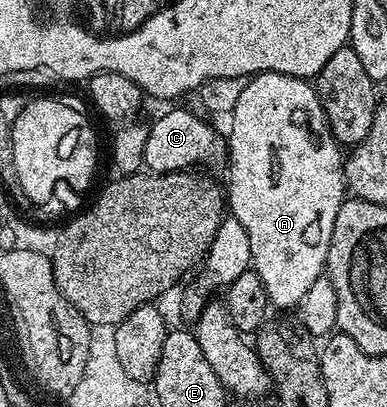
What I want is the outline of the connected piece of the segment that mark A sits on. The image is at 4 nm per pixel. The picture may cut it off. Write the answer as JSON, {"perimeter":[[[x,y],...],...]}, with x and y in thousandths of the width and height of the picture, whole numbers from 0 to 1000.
{"perimeter":[[[664,179],[633,197],[625,233],[615,233],[615,253],[599,265],[594,280],[599,319],[584,327],[584,403],[589,400],[589,455],[584,452],[584,504],[597,531],[610,533],[625,558],[636,563],[638,585],[646,587],[649,658],[661,663],[667,686],[677,686],[677,705],[687,705],[687,725],[705,752],[724,759],[762,762],[775,737],[801,715],[811,686],[822,686],[840,668],[853,617],[853,577],[863,577],[863,538],[873,531],[873,509],[894,489],[894,457],[889,450],[889,391],[884,359],[858,337],[850,317],[837,253],[819,229],[814,206],[783,189],[752,189],[726,179]]]}

